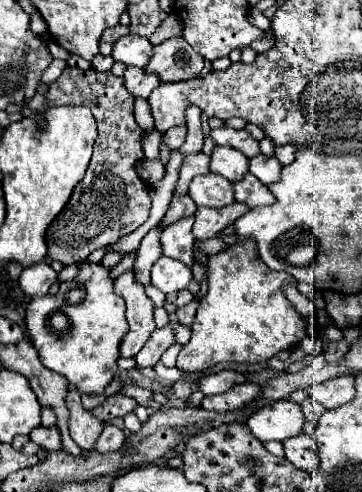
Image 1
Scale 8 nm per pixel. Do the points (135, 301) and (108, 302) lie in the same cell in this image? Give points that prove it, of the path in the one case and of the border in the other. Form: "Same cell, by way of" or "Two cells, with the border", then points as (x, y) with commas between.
Two cells, with the border (115, 279), (114, 288), (116, 294), (121, 296), (121, 299), (124, 299), (126, 303), (125, 315), (129, 324), (129, 332), (122, 342)

